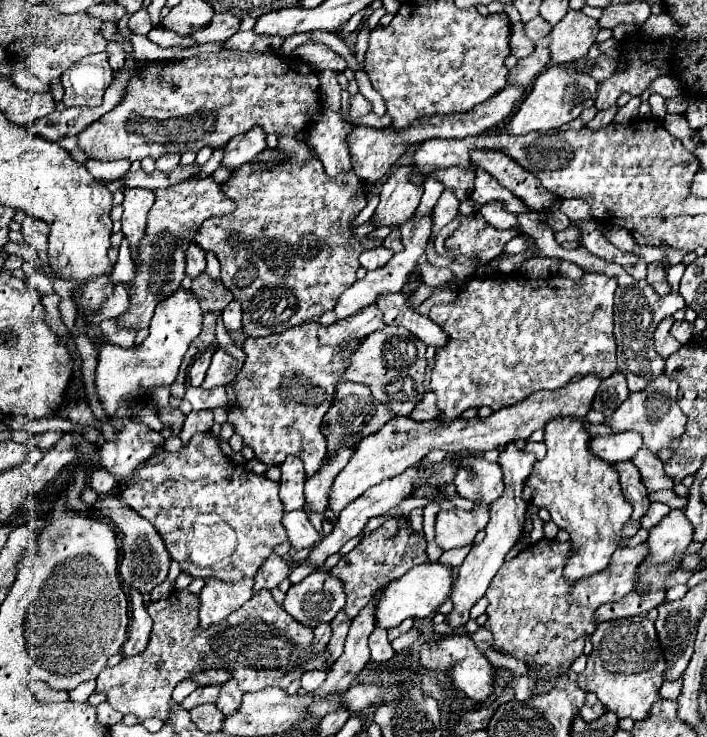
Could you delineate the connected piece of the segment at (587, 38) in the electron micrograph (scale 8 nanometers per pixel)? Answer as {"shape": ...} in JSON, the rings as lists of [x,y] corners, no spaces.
{"shape":[[[569,9],[567,15],[551,29],[551,61],[571,63],[585,59],[589,47],[595,43],[599,23],[581,11]]]}

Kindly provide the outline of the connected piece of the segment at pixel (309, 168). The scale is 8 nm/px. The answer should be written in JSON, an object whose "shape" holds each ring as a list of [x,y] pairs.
{"shape":[[[281,135],[275,149],[287,155],[287,161],[275,165],[249,163],[233,171],[221,189],[237,203],[235,211],[207,219],[195,233],[195,243],[213,251],[221,261],[221,281],[243,307],[243,333],[247,337],[287,331],[307,321],[319,321],[323,313],[333,311],[339,295],[355,283],[359,255],[365,251],[363,239],[351,237],[351,219],[367,205],[365,185],[355,171],[328,177],[322,163],[311,155],[310,146],[295,137]]]}

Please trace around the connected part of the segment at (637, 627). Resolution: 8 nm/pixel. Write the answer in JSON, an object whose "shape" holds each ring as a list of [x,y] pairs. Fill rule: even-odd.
{"shape":[[[641,615],[613,619],[595,629],[591,643],[593,651],[587,657],[587,669],[577,679],[579,687],[587,693],[595,693],[599,701],[609,711],[615,711],[621,719],[647,719],[653,703],[661,699],[659,689],[663,685],[663,673],[667,667],[655,623]]]}

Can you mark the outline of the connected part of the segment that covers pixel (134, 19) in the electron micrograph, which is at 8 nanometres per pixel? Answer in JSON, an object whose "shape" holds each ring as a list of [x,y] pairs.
{"shape":[[[139,9],[137,13],[129,15],[127,27],[129,27],[135,35],[147,35],[147,33],[153,29],[153,25],[149,23],[149,15],[147,15],[145,9]]]}

